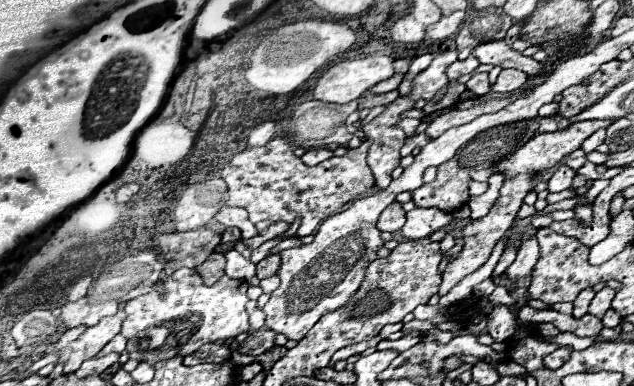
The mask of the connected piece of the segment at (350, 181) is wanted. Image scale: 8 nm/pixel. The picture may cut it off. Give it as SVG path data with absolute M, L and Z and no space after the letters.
M274 138L260 148L246 148L222 168L222 178L228 186L228 206L244 208L254 224L260 220L292 224L298 218L296 212L300 212L302 224L297 236L310 236L322 224L322 220L340 212L344 204L374 188L372 172L366 164L370 144L372 140L364 140L358 148L350 148L346 156L328 158L318 166L306 166L284 138Z

